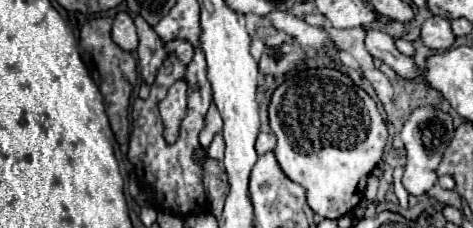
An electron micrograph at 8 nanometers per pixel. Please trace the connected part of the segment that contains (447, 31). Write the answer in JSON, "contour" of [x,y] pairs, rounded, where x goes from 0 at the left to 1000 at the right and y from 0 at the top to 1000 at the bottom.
{"contour":[[[930,70],[905,79],[892,105],[892,175],[913,219],[947,219],[964,175],[956,114],[951,114],[951,88],[930,79]]]}

